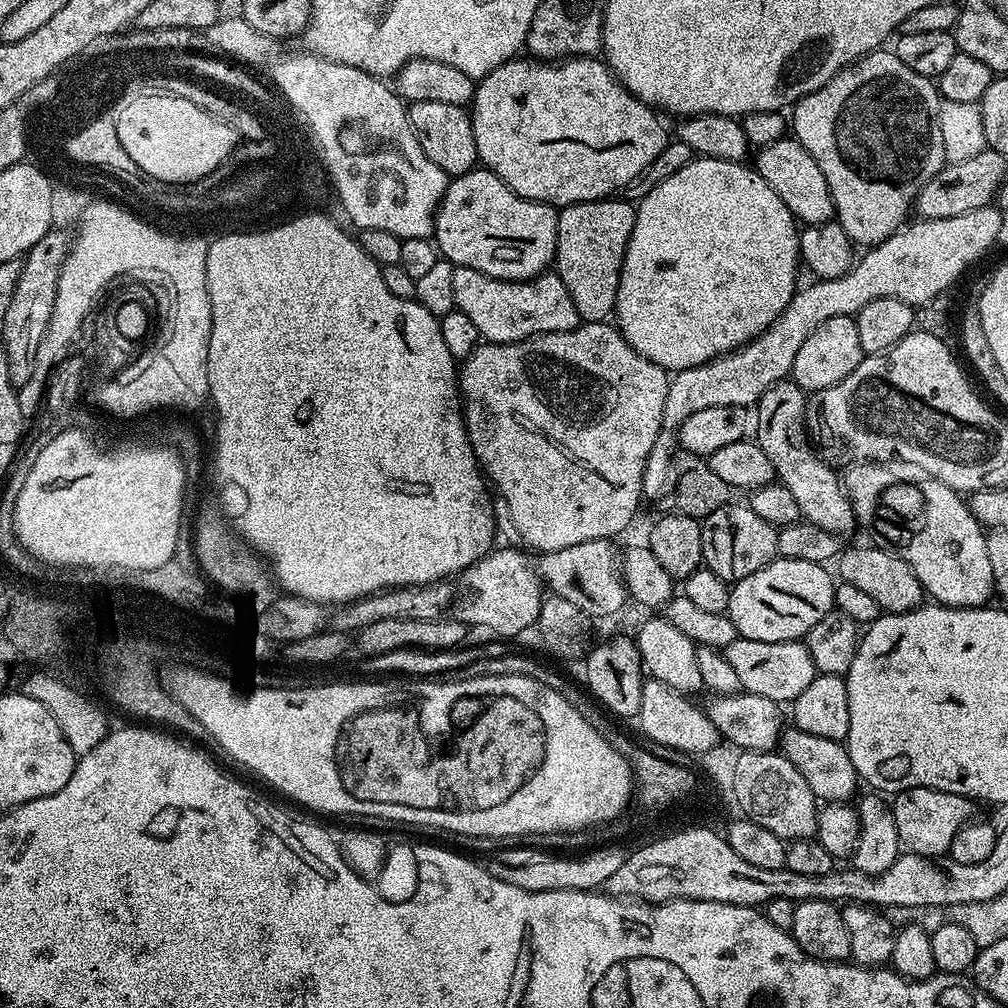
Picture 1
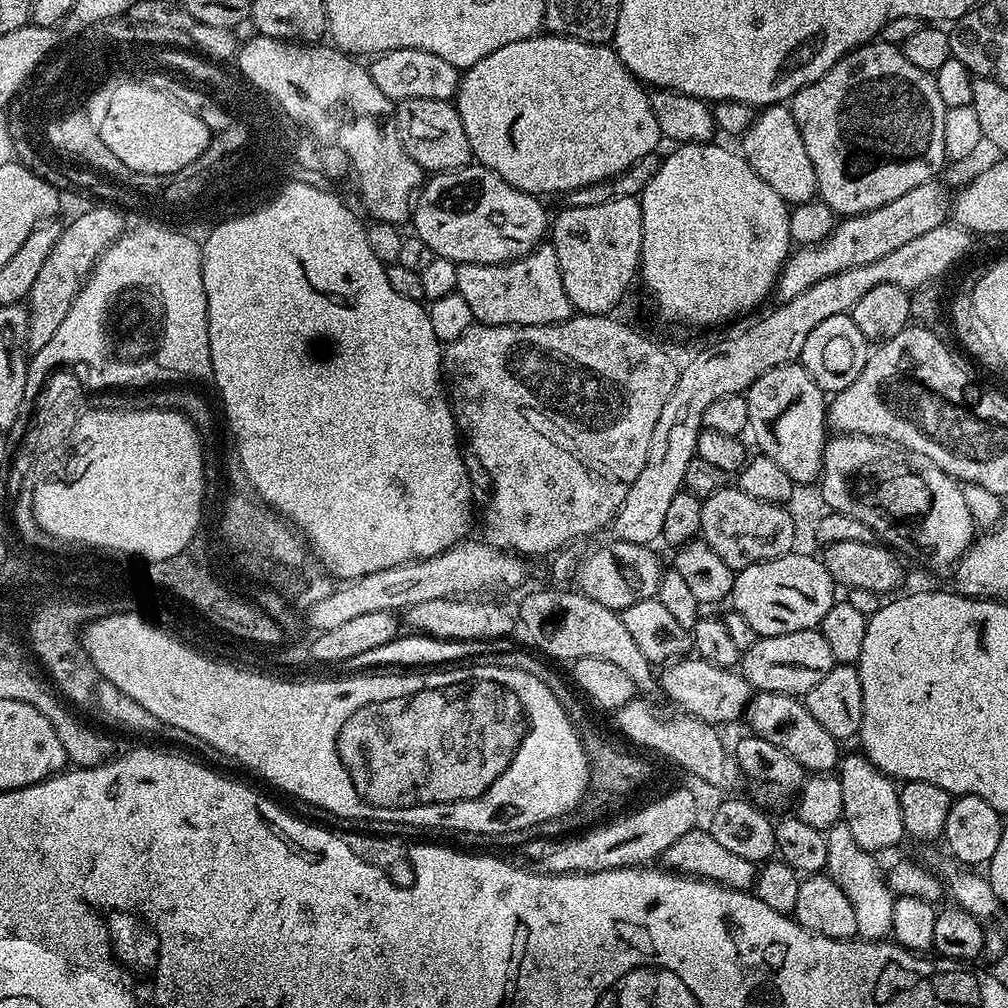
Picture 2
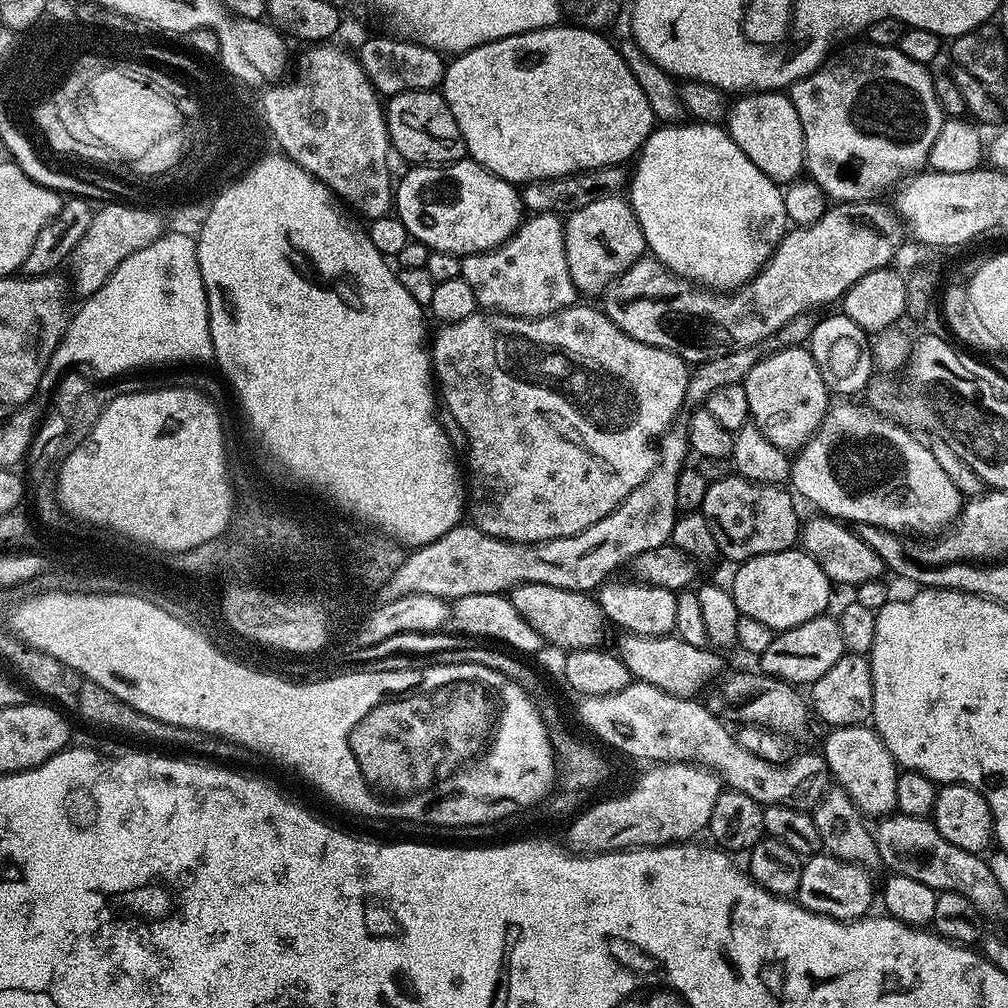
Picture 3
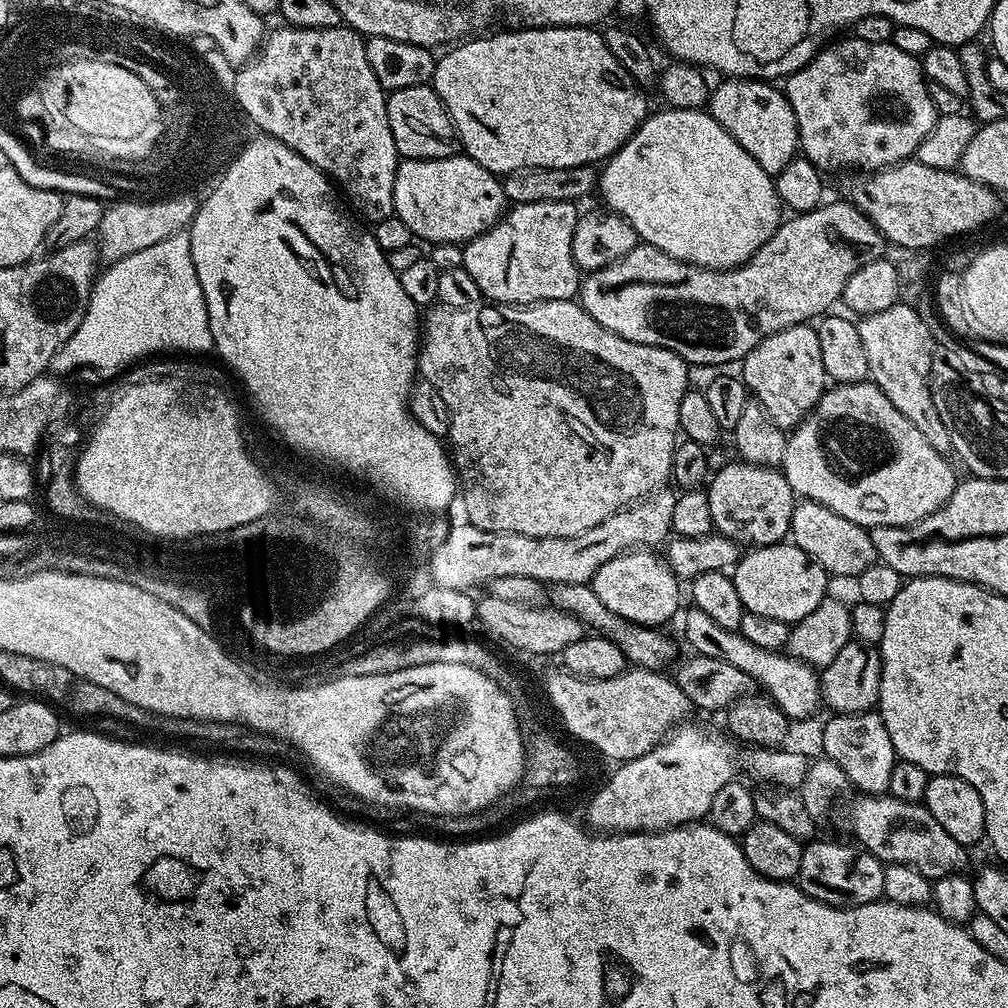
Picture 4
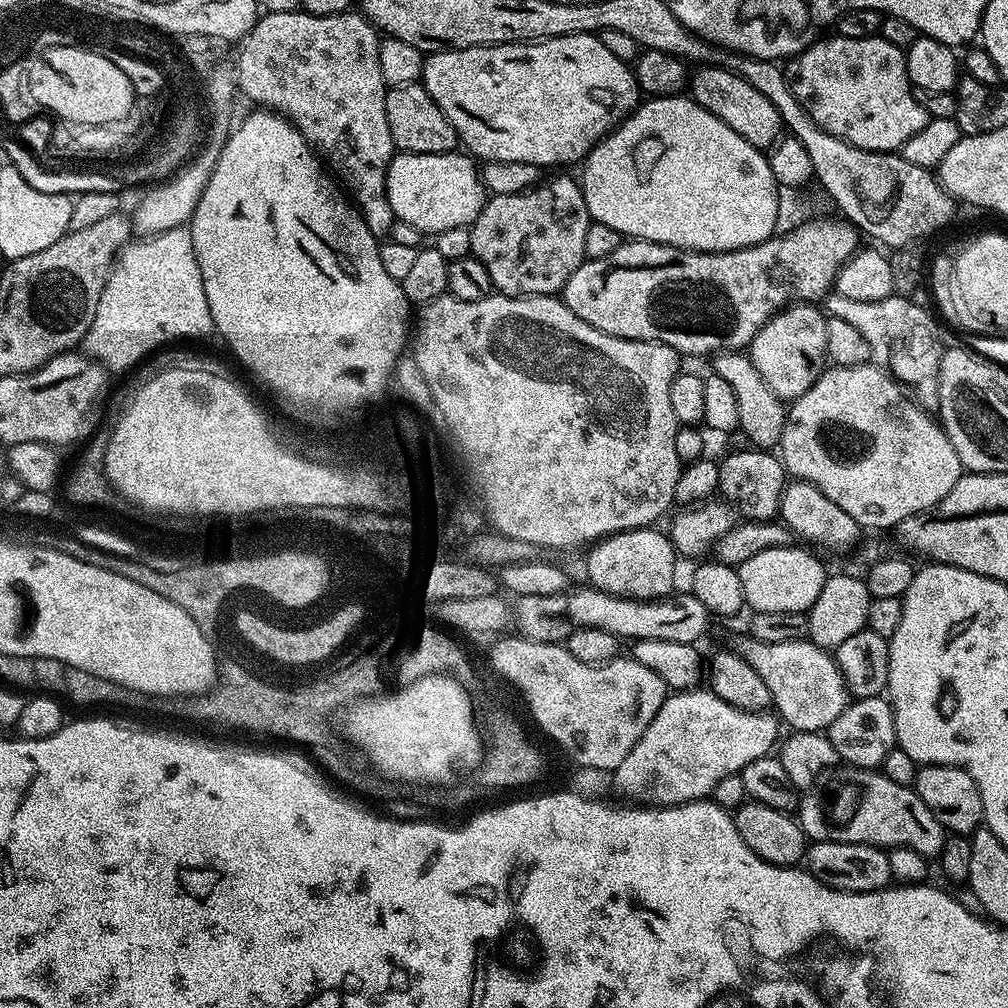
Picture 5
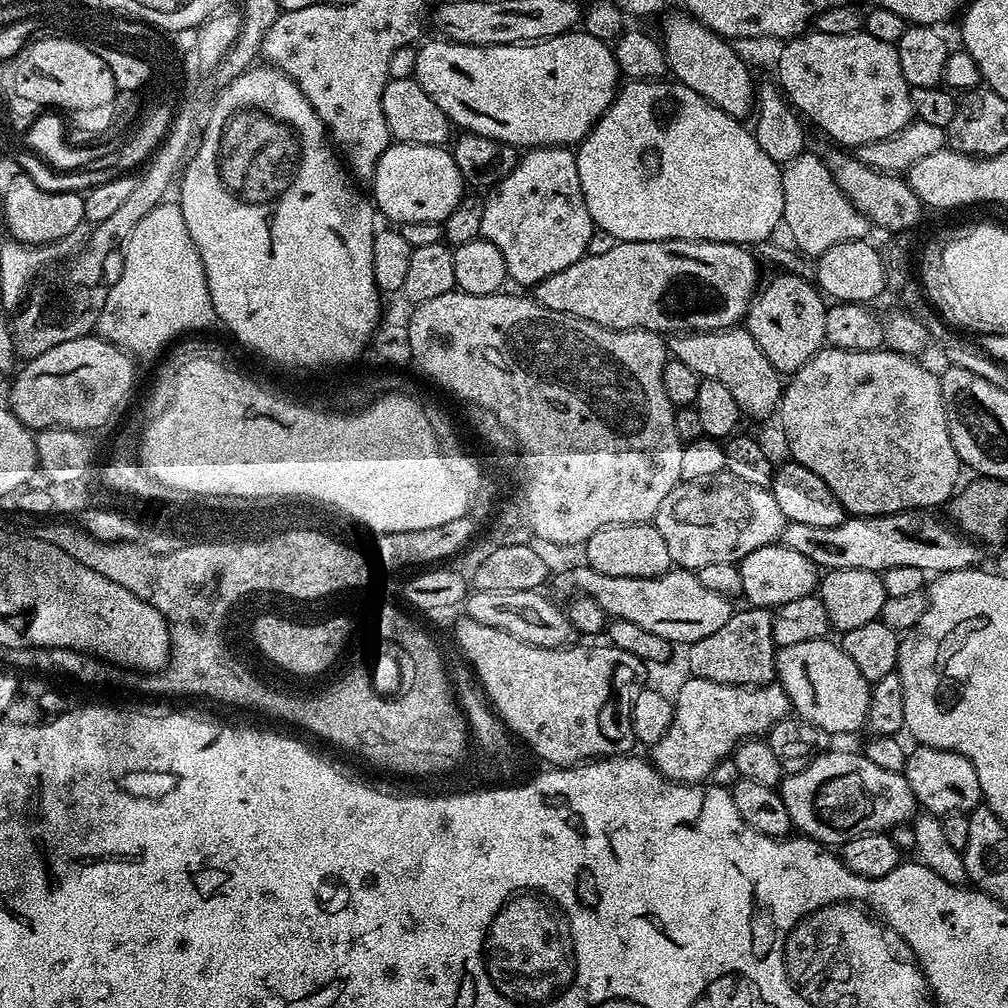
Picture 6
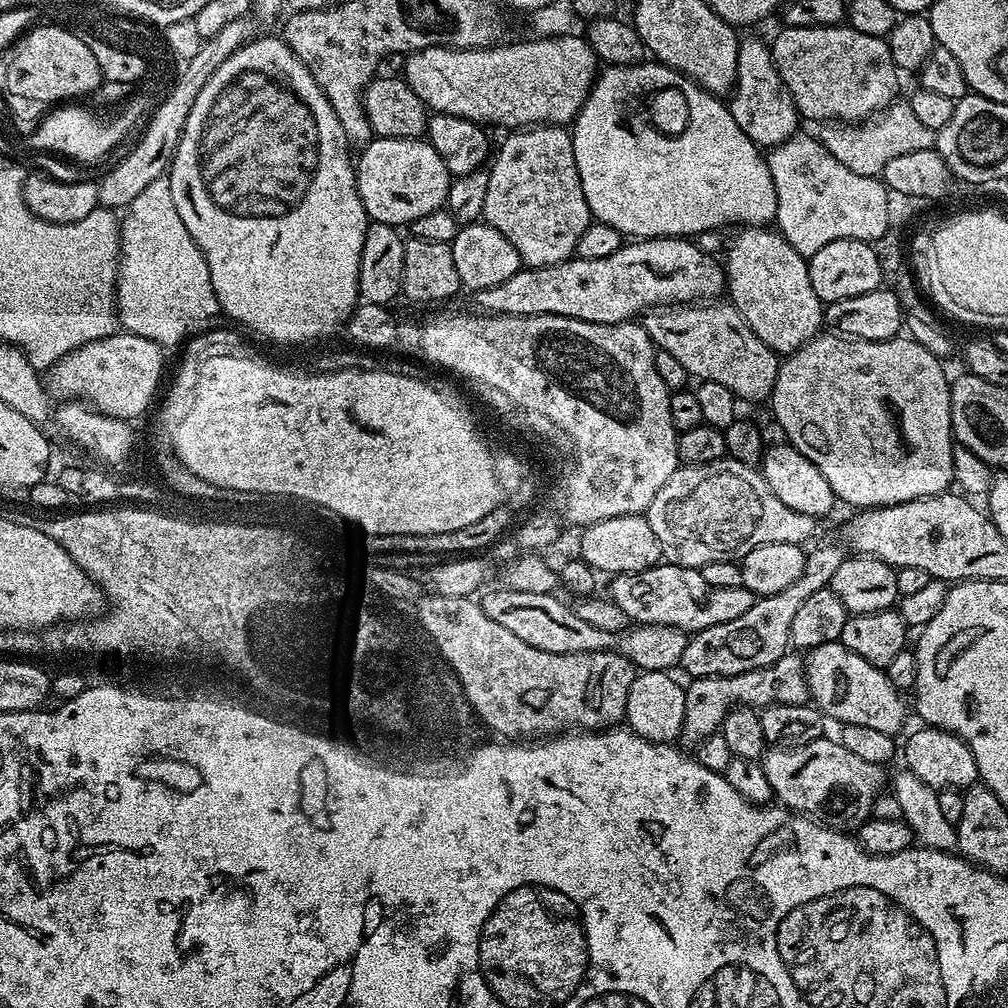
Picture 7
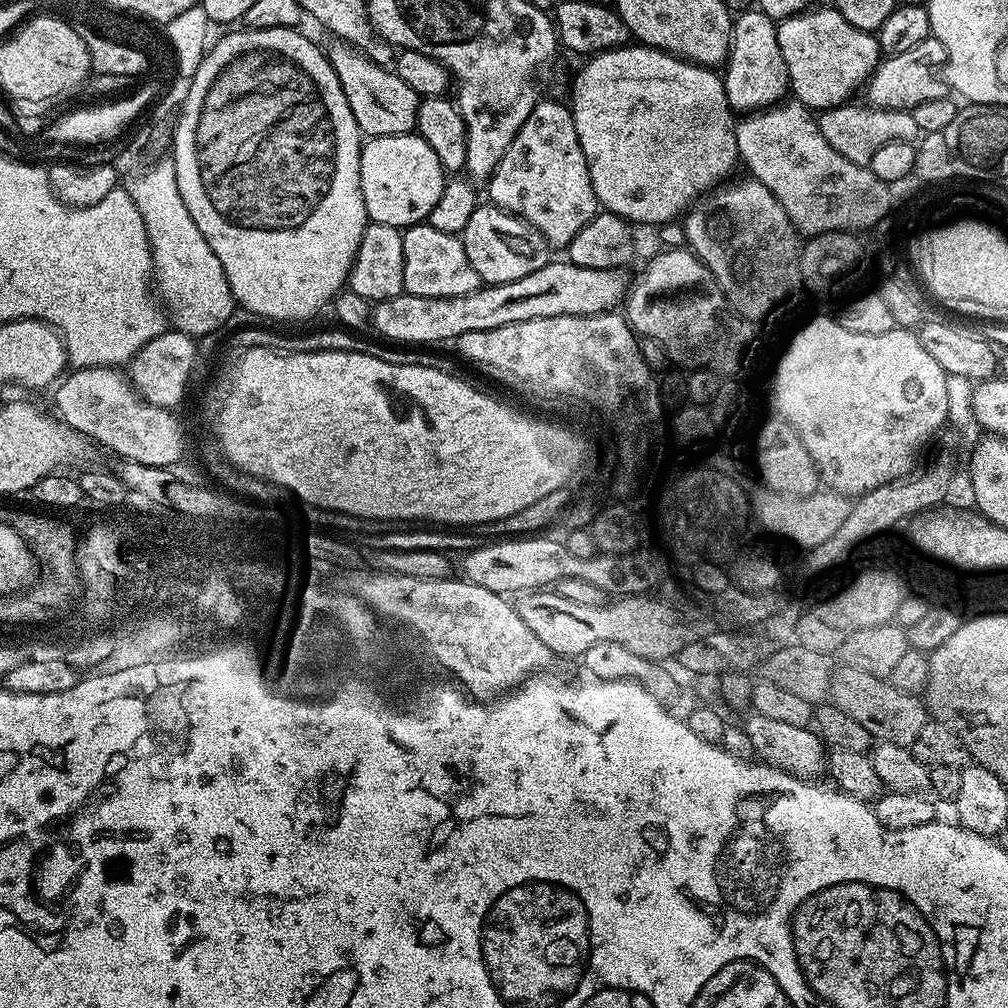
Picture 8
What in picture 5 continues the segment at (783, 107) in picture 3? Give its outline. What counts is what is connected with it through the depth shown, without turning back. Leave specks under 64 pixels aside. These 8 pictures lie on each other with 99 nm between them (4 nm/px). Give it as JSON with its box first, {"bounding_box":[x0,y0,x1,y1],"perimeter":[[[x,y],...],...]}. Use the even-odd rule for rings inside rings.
{"bounding_box":[690,67,782,150],"perimeter":[[[697,67],[690,76],[690,96],[696,103],[710,110],[710,114],[726,122],[726,126],[730,126],[734,134],[742,134],[742,138],[746,138],[750,146],[761,150],[771,149],[782,135],[782,121],[778,110],[774,110],[770,101],[763,94],[758,94],[758,90],[754,90],[754,86],[746,82],[746,78],[730,70]]]}

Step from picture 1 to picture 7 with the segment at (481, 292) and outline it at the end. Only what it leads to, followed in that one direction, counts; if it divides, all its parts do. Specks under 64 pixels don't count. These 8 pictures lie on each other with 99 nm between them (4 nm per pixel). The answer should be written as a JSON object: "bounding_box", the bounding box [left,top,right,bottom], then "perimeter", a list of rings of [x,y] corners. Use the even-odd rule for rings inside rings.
{"bounding_box":[483,124,594,267],"perimeter":[[[537,124],[505,136],[487,169],[483,223],[506,237],[527,267],[554,266],[573,259],[582,234],[594,221],[586,194],[582,194],[571,131],[559,124]]]}

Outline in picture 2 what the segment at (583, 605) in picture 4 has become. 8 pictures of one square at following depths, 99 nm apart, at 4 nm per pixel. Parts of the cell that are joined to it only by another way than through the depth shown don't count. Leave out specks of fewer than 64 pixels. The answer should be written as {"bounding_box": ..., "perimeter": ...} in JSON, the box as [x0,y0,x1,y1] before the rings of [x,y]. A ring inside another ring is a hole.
{"bounding_box":[659,658,754,726],"perimeter":[[[699,658],[688,659],[669,663],[659,673],[660,692],[668,695],[680,707],[677,709],[681,713],[696,716],[710,725],[721,726],[741,719],[754,697],[752,683],[745,680],[739,671],[714,666]]]}

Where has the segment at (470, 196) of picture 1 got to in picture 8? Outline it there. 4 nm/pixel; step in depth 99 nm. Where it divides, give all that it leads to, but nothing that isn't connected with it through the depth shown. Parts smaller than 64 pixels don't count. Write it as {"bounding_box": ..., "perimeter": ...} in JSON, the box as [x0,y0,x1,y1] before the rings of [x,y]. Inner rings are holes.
{"bounding_box":[360,136,445,230],"perimeter":[[[373,136],[363,141],[360,150],[360,185],[371,223],[403,230],[411,224],[427,221],[445,183],[444,167],[438,162],[434,150],[430,150],[420,136]]]}

